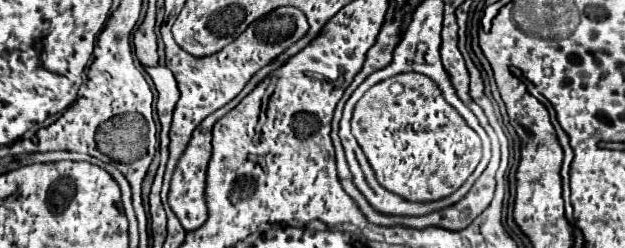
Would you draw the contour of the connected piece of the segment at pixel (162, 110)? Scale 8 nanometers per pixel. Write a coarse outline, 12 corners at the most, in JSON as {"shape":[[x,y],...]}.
{"shape":[[166,66],[146,68],[152,74],[158,118],[170,124],[180,98],[176,78]]}

